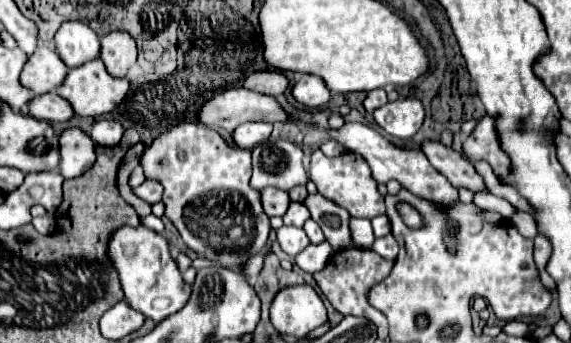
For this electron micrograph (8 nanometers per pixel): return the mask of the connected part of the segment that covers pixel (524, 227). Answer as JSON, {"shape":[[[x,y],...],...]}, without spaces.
{"shape":[[[515,209],[515,215],[509,217],[509,221],[515,225],[515,229],[519,231],[521,237],[525,237],[525,239],[535,239],[537,227],[535,227],[535,219],[533,219],[529,213],[525,213],[525,211],[521,211],[521,209]]]}

